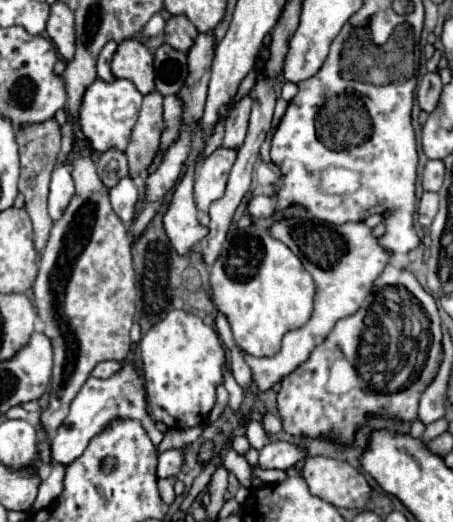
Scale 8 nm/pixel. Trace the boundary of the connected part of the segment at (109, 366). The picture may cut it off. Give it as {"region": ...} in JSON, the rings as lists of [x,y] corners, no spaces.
{"region":[[[102,361],[102,363],[98,363],[96,367],[94,367],[94,371],[92,371],[92,377],[98,377],[98,379],[108,379],[108,377],[112,377],[116,371],[120,371],[120,363],[118,361]]]}

